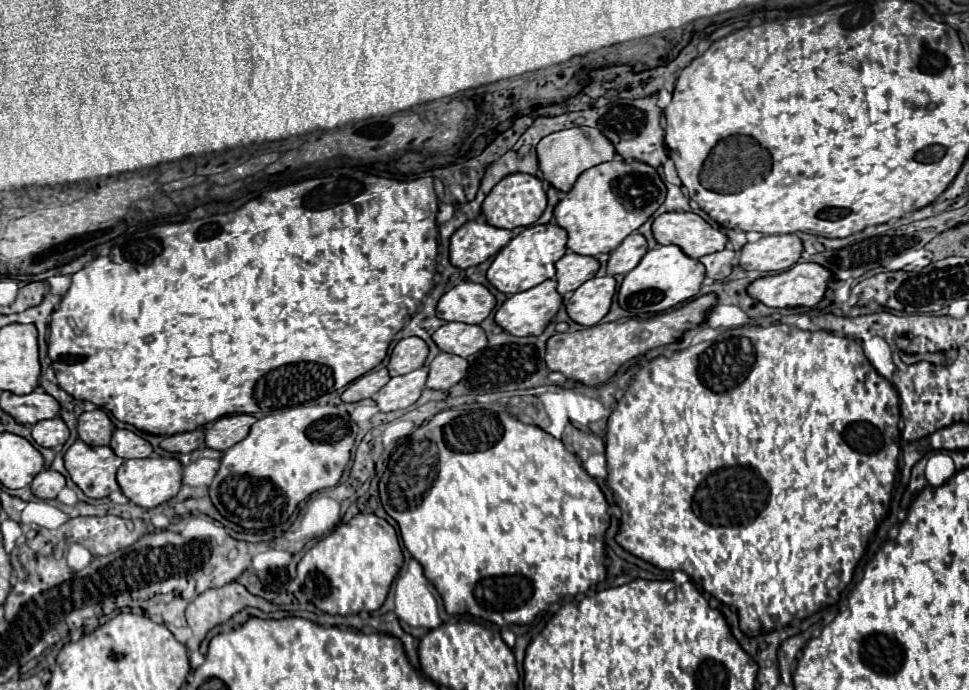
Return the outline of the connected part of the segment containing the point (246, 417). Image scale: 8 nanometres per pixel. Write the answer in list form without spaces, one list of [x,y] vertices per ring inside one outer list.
[[[251,414],[223,416],[223,418],[219,418],[219,420],[215,420],[213,424],[207,426],[205,444],[209,448],[213,448],[213,450],[225,452],[225,450],[235,446],[237,442],[241,442],[249,434],[255,420],[257,418],[251,416]]]

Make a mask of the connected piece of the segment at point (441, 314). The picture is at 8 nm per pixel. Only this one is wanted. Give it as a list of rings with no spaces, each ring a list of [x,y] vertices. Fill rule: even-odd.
[[[463,282],[445,292],[437,304],[437,318],[445,322],[481,324],[495,308],[495,296],[475,282]]]

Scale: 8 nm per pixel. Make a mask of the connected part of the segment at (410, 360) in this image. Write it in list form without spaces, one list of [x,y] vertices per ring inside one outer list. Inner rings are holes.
[[[411,336],[411,338],[399,340],[387,364],[389,376],[401,376],[401,374],[421,368],[427,354],[429,354],[429,348],[421,338]]]

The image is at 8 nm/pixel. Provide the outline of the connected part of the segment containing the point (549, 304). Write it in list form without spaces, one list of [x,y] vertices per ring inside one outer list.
[[[545,280],[545,282],[541,282],[535,288],[529,288],[525,292],[509,296],[503,302],[503,306],[497,310],[495,322],[503,330],[507,330],[509,334],[513,334],[513,336],[537,336],[555,318],[555,314],[559,312],[561,304],[563,304],[563,298],[557,292],[557,280]]]

